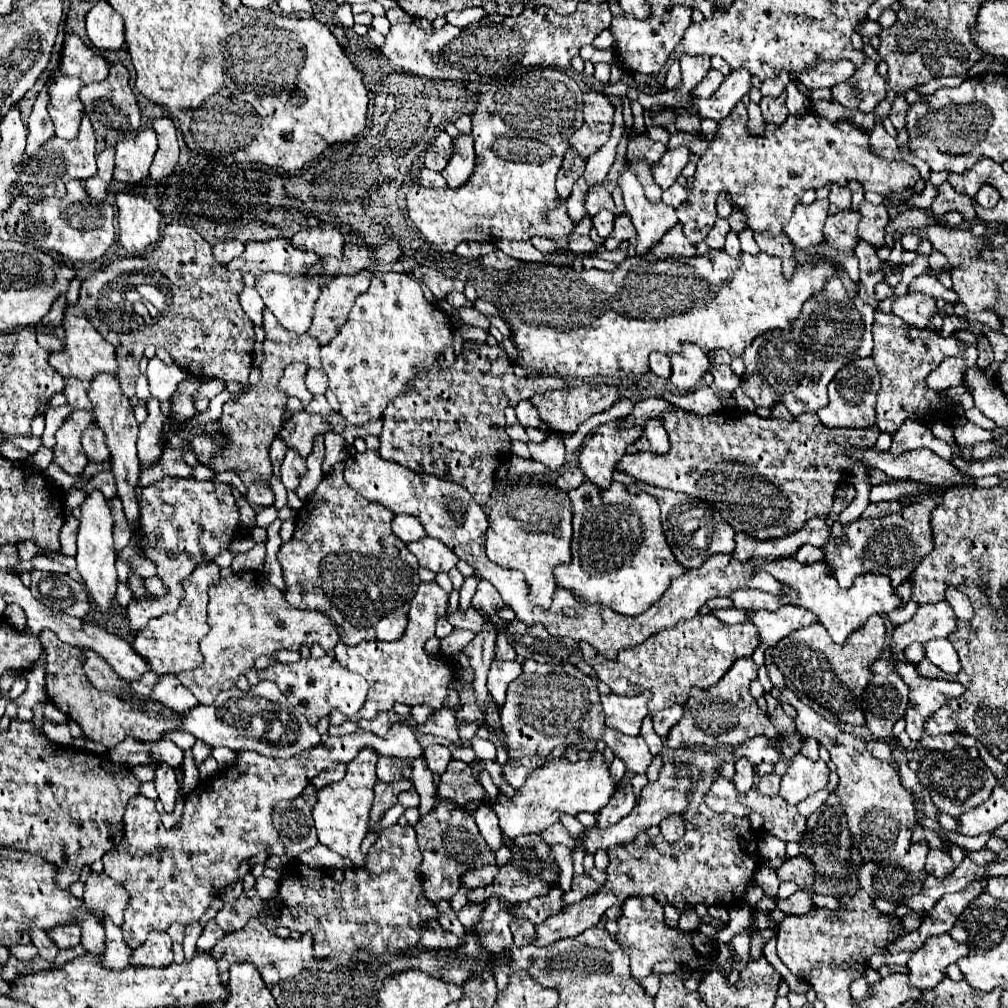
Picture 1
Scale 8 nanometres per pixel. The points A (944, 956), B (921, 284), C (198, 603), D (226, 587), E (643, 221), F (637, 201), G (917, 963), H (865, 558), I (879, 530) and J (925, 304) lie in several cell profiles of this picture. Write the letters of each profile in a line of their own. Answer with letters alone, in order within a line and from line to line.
A G
B
C
D
E F
H I
J

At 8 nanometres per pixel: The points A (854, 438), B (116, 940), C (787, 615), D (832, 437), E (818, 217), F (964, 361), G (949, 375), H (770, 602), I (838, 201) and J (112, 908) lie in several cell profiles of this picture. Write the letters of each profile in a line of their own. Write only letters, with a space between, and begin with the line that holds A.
A D
B
C
E
F G
H
I
J

